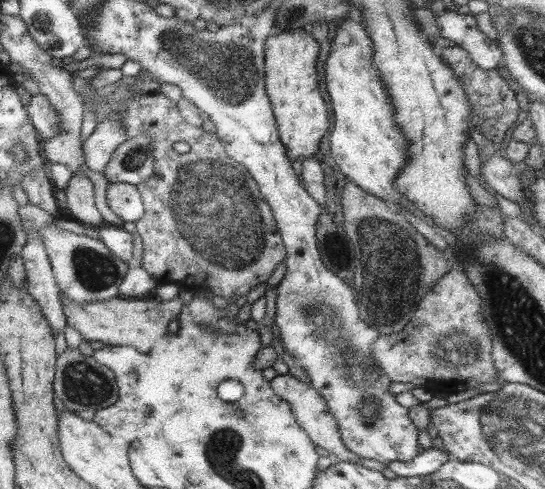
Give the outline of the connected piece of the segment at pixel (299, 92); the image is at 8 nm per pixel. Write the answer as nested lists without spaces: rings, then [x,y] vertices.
[[[309,29],[289,30],[267,37],[265,48],[265,91],[270,99],[275,116],[279,138],[288,150],[288,159],[299,162],[314,157],[318,152],[320,140],[330,128],[330,116],[324,99],[318,89],[318,75],[316,74],[316,59],[318,58],[319,45],[312,37]]]

